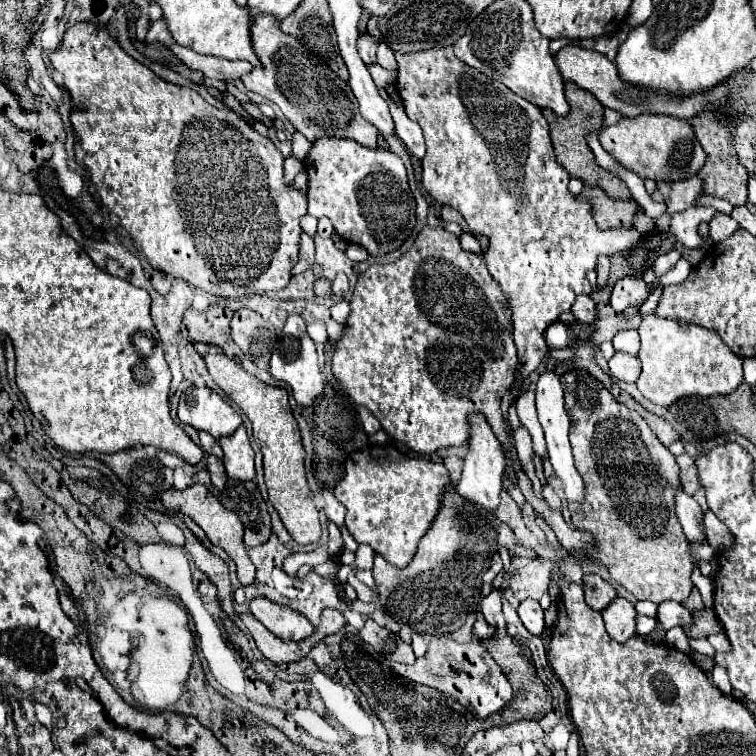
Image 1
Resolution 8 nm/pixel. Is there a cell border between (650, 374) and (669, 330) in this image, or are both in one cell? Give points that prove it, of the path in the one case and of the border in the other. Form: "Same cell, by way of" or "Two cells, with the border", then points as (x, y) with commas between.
Same cell, by way of (662, 353)

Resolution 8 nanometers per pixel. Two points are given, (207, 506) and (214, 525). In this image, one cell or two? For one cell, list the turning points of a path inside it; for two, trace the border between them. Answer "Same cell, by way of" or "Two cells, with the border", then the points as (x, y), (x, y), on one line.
Same cell, by way of (205, 517)

